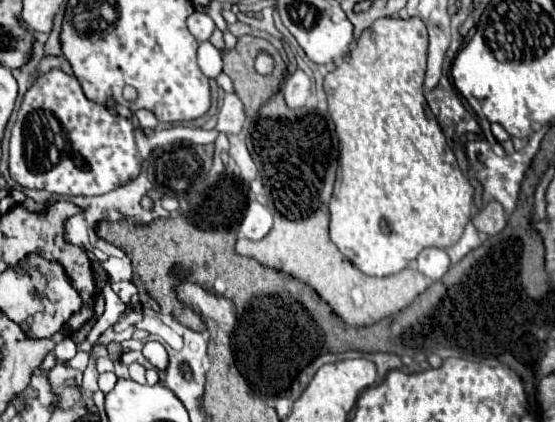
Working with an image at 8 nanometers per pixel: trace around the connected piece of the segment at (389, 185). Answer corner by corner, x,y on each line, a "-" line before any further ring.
411,17
411,19
377,19
375,21
375,37
373,37
373,29
365,29
361,33
361,37
357,39
355,49
337,65
335,71
327,73
325,77
325,93
327,93
327,101
329,101
329,115
335,123
337,129
337,137
339,137
339,147
341,147
341,155
339,155
339,175
335,181
335,191
333,191
333,199
329,203
329,211
331,211
331,225
329,225
329,233
331,233
331,241
337,245
337,249
355,265
359,267
365,275
371,277
387,277
387,275
395,275
399,271
403,271
405,267
409,267
419,251
427,249
427,247
451,247
453,243
457,243
457,239
463,235
465,225
471,219
471,205
473,205
473,187
469,183
469,179
463,175
463,171
457,165
457,159
453,155
453,163
447,159
447,139
435,119
435,115
431,113
431,109
427,107
427,101
423,97
423,79
425,79
425,61
427,61
427,27
423,25
421,19

